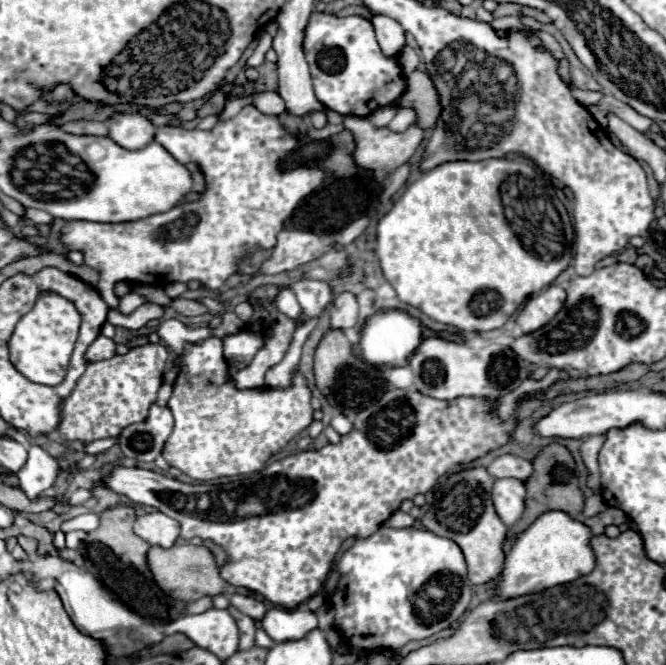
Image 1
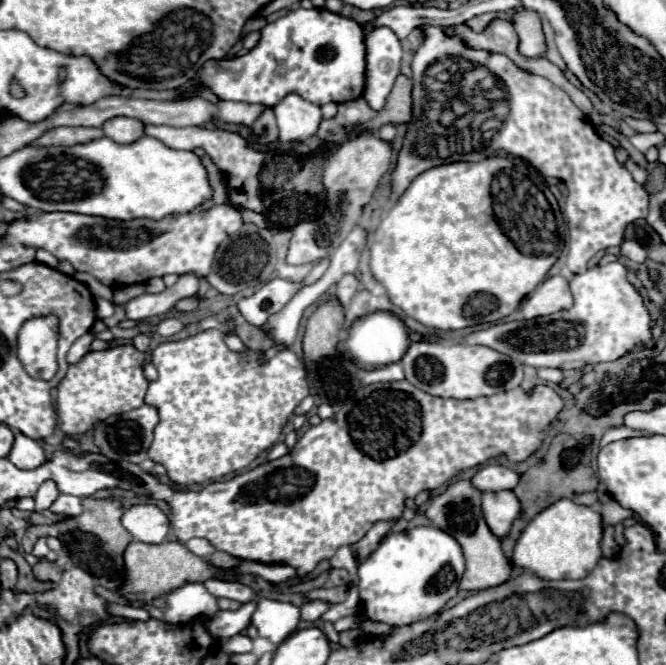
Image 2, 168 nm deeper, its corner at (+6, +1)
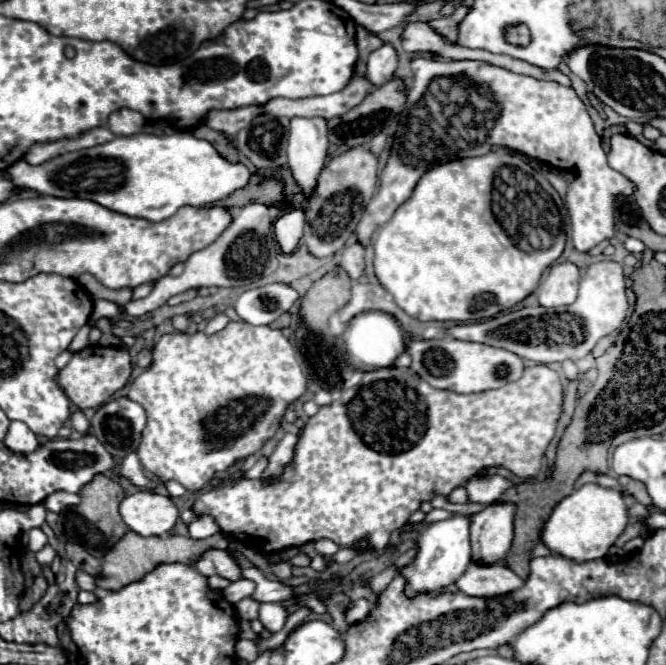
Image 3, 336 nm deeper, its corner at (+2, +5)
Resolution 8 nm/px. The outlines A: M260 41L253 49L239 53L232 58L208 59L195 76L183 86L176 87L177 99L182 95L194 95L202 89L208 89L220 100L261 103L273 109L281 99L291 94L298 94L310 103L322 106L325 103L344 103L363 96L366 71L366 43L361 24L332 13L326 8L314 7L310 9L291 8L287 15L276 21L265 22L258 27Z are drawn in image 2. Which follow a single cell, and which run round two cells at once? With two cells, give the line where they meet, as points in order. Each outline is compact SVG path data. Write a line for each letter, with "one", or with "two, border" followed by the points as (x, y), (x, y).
A: one

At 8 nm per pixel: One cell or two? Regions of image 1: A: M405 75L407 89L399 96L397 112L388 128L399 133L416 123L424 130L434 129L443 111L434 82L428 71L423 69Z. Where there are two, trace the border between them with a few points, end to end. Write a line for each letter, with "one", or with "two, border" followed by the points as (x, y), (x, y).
A: two, border (397, 107), (408, 106), (417, 116), (416, 122)

